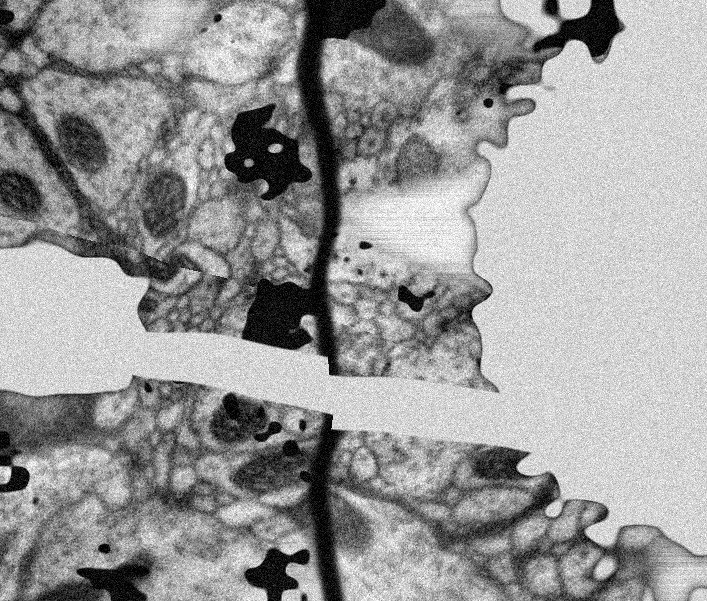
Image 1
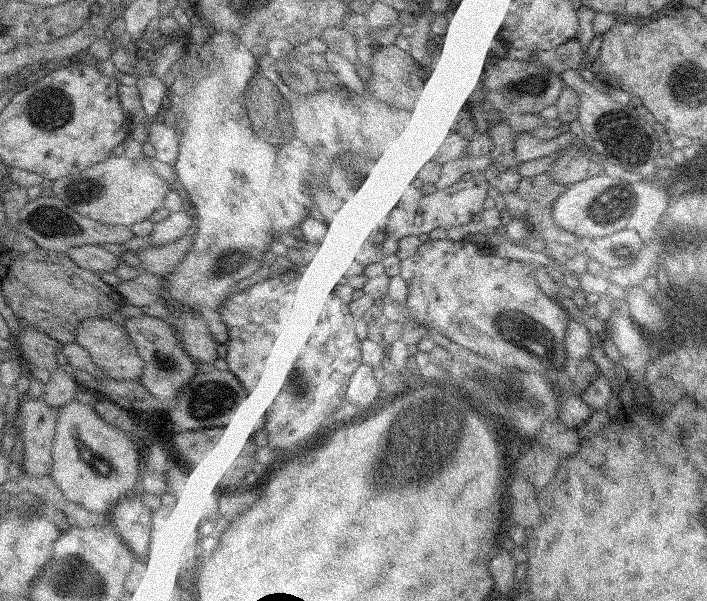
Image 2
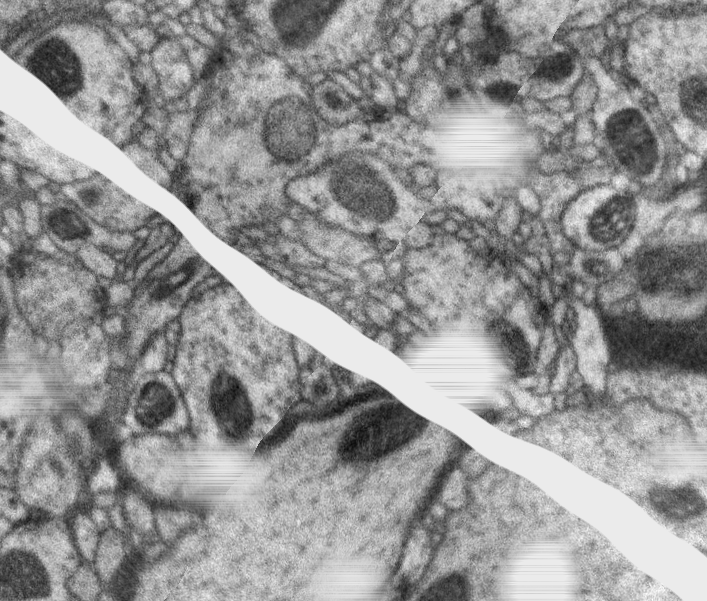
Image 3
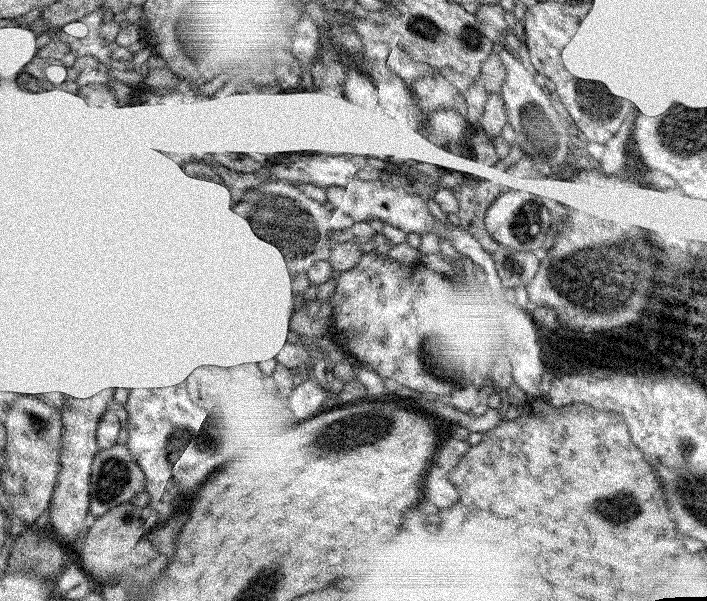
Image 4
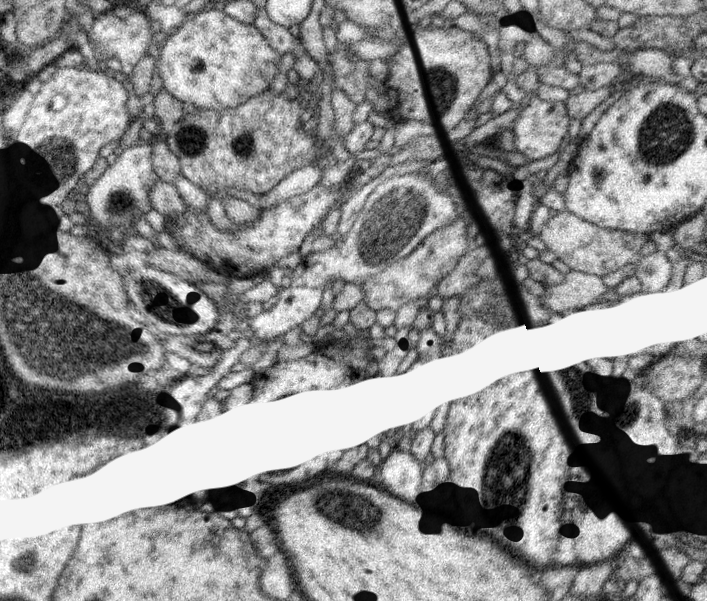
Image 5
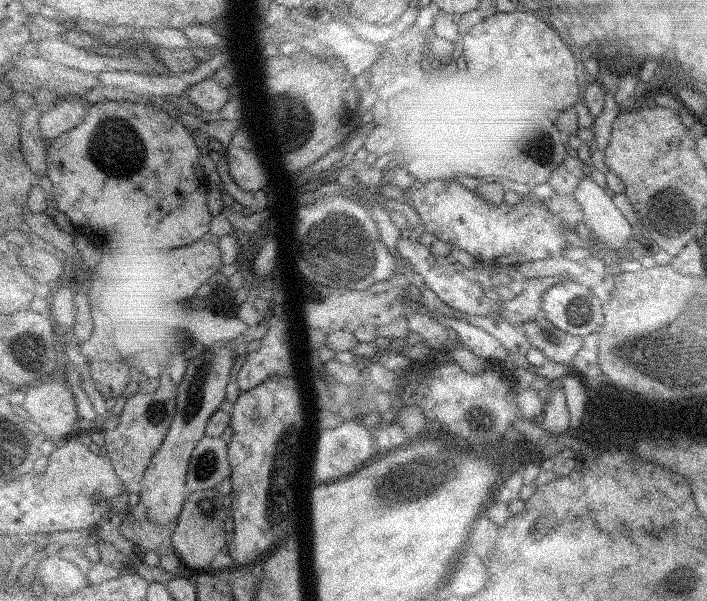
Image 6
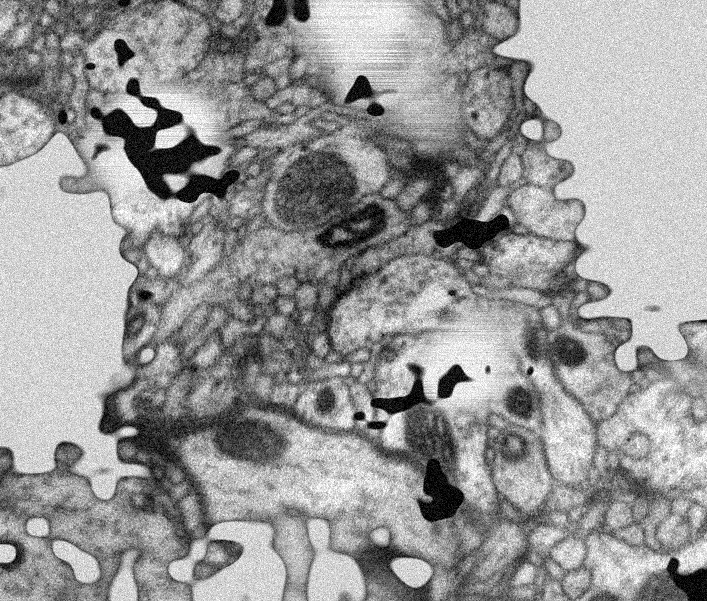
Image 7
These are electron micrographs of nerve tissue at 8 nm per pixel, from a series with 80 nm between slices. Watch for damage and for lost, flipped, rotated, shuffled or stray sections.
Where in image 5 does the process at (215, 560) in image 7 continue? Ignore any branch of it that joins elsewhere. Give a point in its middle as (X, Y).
(275, 579)

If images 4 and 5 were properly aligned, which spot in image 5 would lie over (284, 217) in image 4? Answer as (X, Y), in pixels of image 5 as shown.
(385, 224)

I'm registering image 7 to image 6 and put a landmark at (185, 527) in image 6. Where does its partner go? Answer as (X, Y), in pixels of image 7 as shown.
(536, 470)

